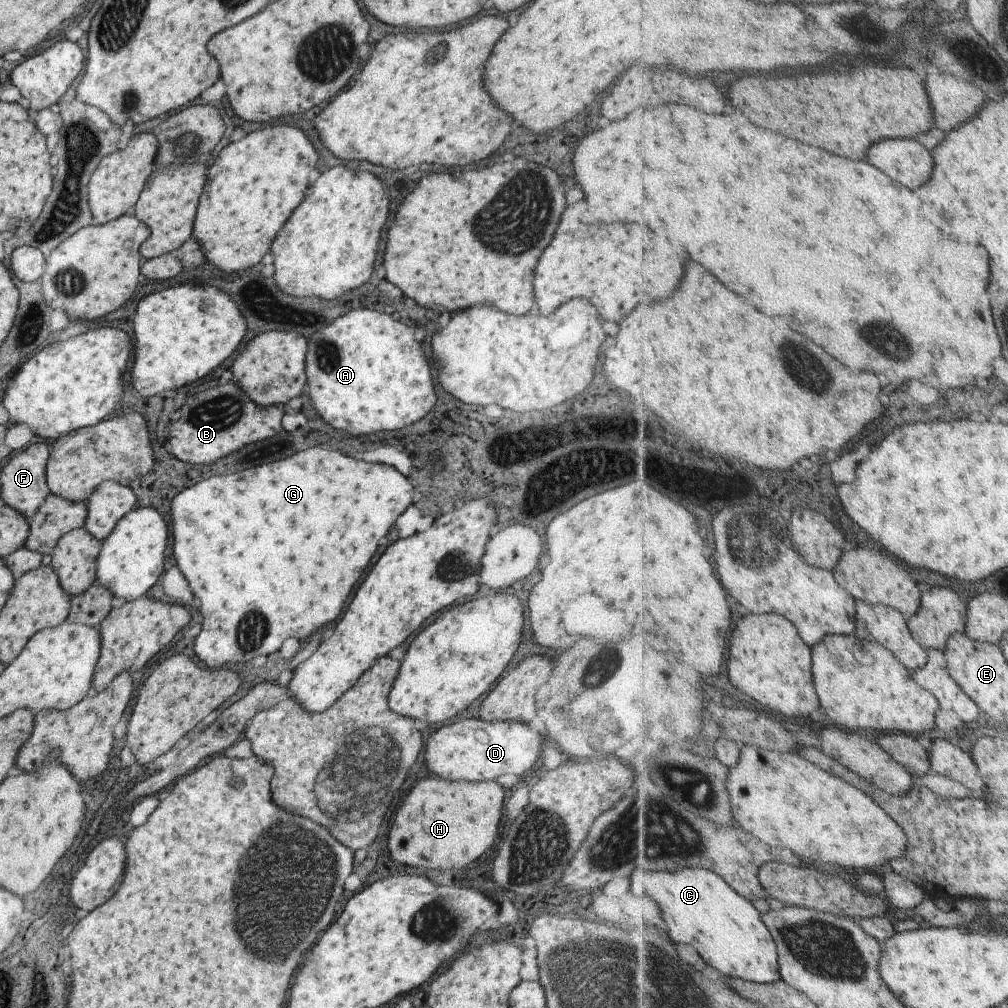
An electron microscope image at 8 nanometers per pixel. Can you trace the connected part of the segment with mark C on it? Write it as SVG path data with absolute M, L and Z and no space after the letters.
M645 866L645 870L637 868L628 874L627 889L633 896L649 896L653 901L657 901L658 907L661 908L662 927L669 930L667 934L673 938L673 942L697 948L697 952L707 964L727 977L736 976L746 981L765 984L776 983L782 978L778 946L765 924L763 915L748 898L737 892L728 881L723 880L720 874L715 874L713 869L705 867L679 867L675 872L659 872L657 869L649 872L647 868L649 866Z

